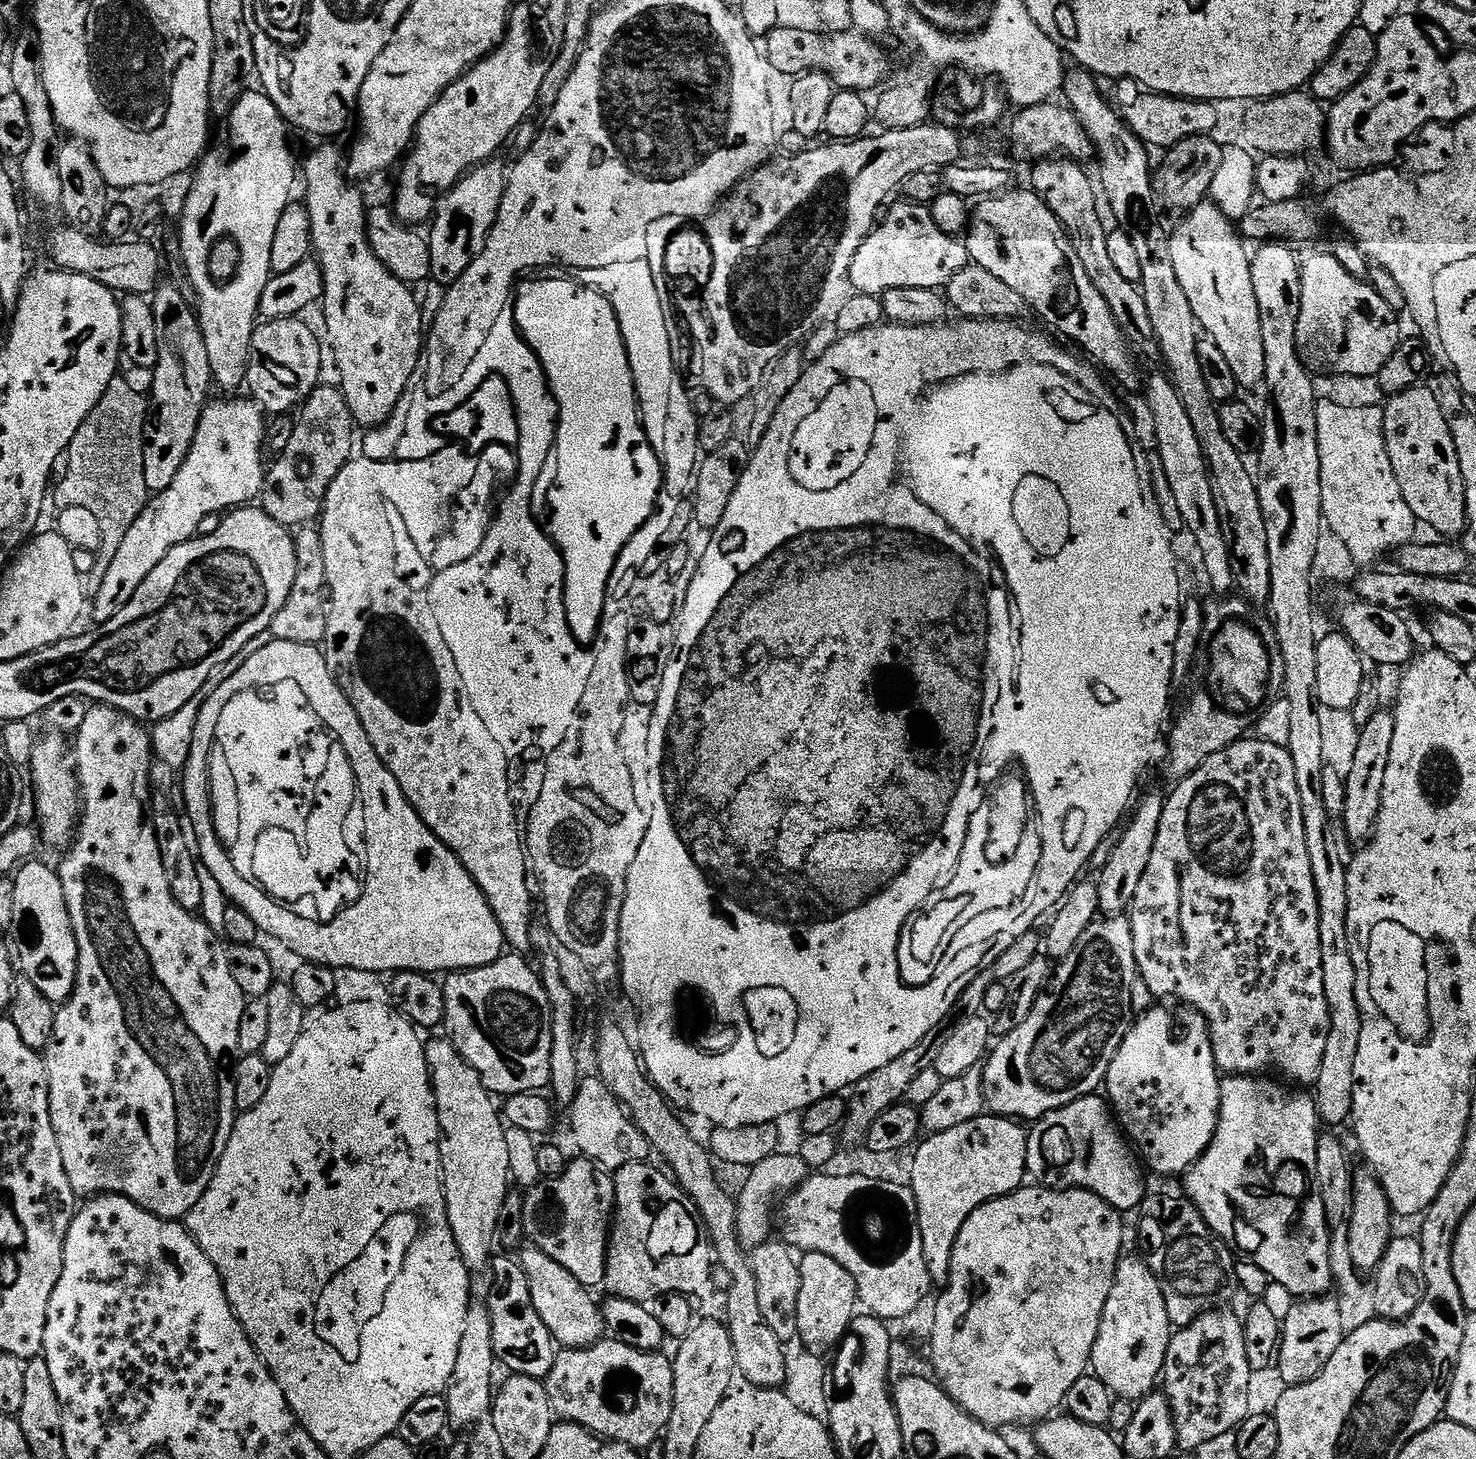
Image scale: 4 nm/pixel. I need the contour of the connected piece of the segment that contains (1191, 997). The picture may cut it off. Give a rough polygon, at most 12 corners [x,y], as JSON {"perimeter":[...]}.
{"perimeter":[[1287,747],[1164,801],[1139,979],[1221,1073],[1315,1085],[1330,1030]]}

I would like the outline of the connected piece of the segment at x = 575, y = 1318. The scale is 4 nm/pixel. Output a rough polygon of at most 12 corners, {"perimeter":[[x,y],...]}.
{"perimeter":[[537,1248],[518,1263],[561,1349],[605,1339],[601,1305]]}

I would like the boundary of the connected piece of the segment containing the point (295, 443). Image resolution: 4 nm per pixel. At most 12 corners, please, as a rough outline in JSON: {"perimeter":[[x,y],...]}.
{"perimeter":[[317,386],[258,497],[308,526],[353,459],[350,406]]}

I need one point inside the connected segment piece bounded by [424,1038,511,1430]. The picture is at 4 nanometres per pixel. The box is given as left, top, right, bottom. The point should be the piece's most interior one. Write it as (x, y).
(474, 1160)

